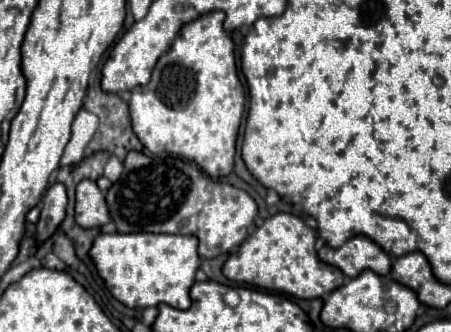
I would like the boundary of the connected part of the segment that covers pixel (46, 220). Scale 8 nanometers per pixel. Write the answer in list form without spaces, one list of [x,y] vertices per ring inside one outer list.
[[[63,183],[49,185],[49,189],[45,191],[41,217],[37,223],[37,241],[39,243],[57,231],[57,227],[61,225],[61,221],[65,217],[65,205],[67,205],[65,185]]]

